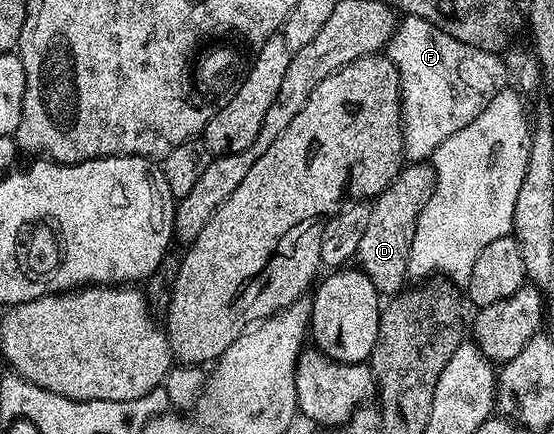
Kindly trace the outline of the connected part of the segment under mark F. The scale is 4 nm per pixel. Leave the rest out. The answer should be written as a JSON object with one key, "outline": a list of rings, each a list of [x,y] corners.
{"outline":[[[405,16],[395,26],[384,51],[398,70],[398,84],[402,90],[402,150],[410,161],[429,160],[434,151],[452,137],[452,133],[460,133],[464,125],[472,125],[472,121],[484,113],[488,101],[492,101],[492,97],[496,97],[496,93],[508,83],[508,72],[501,54],[464,45],[422,17]]]}

